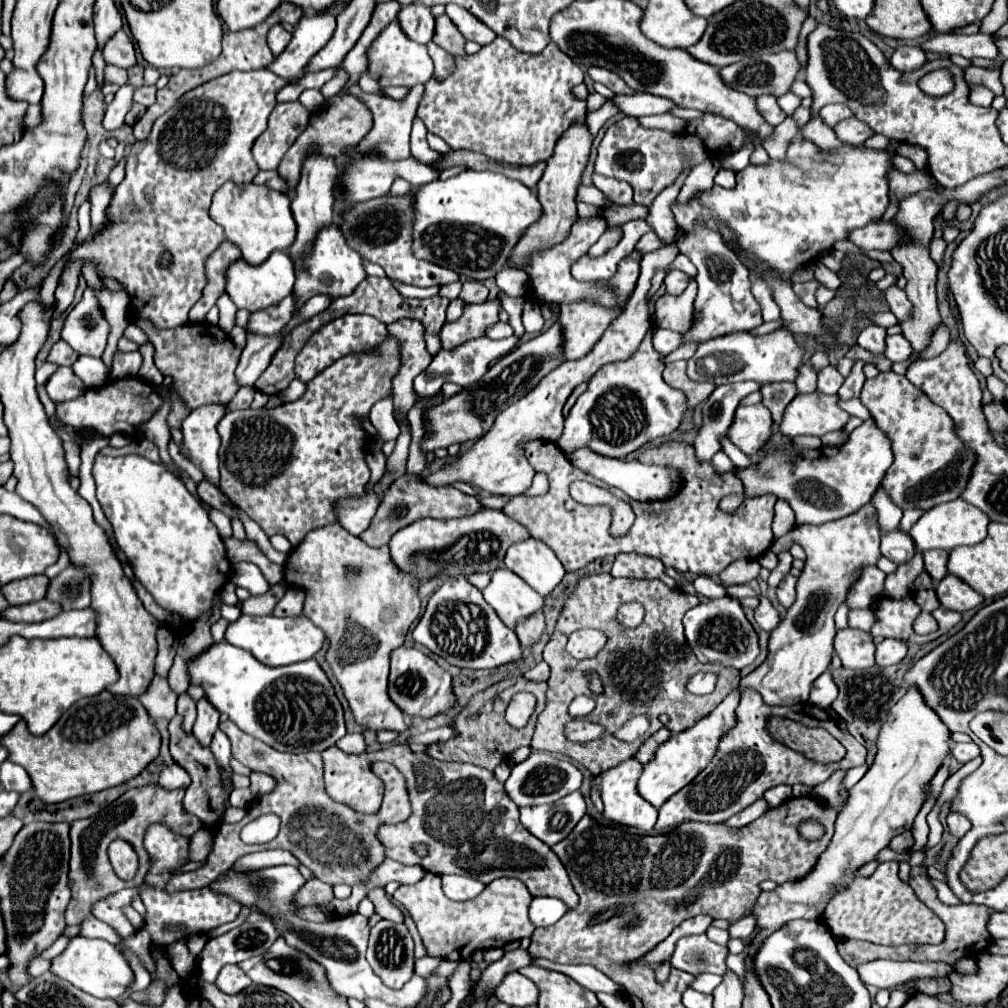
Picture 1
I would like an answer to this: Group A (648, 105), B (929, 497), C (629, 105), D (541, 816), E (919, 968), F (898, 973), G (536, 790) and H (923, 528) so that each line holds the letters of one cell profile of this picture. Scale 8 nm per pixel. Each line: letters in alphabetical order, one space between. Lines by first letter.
A C
B
D
E F
G
H

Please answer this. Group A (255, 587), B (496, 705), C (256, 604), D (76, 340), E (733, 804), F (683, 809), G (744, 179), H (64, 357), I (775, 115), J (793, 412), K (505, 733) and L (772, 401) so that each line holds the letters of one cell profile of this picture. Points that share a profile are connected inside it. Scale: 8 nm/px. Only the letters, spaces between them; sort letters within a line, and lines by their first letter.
A
B K
C
D
E F
G
H
I
J
L

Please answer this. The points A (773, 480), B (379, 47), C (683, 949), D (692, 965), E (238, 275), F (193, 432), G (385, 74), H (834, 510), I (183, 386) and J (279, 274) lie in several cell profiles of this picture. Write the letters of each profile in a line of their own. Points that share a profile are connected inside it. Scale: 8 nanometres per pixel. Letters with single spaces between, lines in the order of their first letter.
A H
B G
C D
E J
F
I

